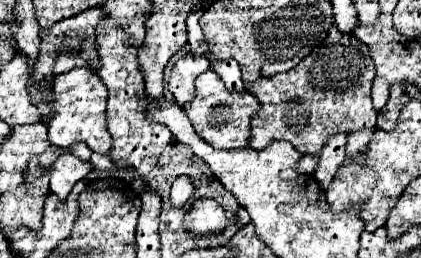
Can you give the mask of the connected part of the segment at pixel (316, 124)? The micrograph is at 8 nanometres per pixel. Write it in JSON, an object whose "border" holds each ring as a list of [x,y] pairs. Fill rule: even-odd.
{"border":[[[332,27],[324,45],[316,47],[312,55],[292,71],[244,83],[246,91],[260,103],[260,111],[252,117],[248,147],[260,151],[272,141],[286,139],[304,155],[320,155],[322,145],[332,133],[374,129],[378,113],[370,101],[372,81],[374,63],[368,55],[368,47],[364,47],[354,35],[340,33]]]}

